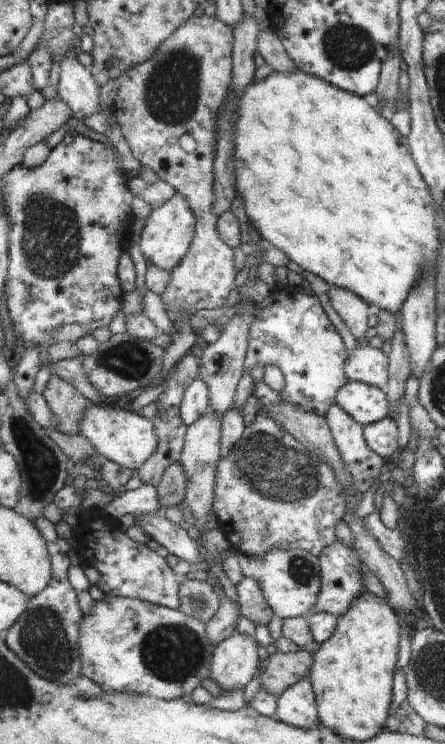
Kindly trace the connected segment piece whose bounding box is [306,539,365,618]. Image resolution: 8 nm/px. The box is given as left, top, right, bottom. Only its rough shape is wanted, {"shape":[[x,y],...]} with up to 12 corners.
{"shape":[[355,547],[320,556],[321,592],[306,617],[343,616],[365,590]]}

